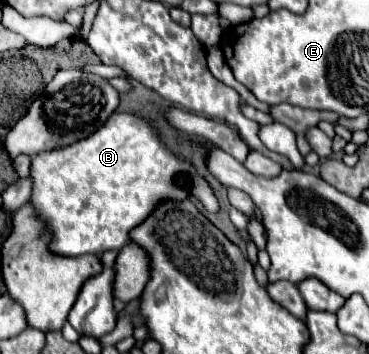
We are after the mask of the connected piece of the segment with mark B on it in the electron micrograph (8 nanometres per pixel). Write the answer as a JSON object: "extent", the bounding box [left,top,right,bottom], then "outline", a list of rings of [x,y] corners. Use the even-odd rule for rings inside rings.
{"extent":[29,113,219,257],"outline":[[[113,113],[105,127],[89,135],[89,139],[73,143],[73,147],[45,151],[43,155],[33,157],[29,177],[33,179],[29,203],[35,209],[35,217],[51,231],[47,249],[61,257],[101,255],[103,251],[111,249],[119,251],[129,243],[129,231],[141,223],[141,219],[145,219],[145,215],[149,215],[149,211],[153,211],[161,199],[187,199],[195,195],[207,211],[215,213],[219,209],[209,185],[197,175],[197,171],[167,151],[149,123],[131,113]]]}

